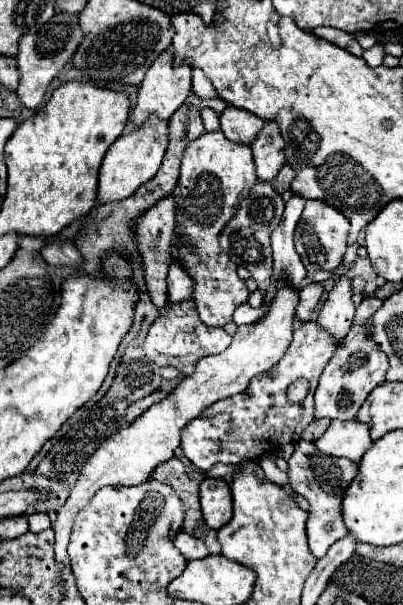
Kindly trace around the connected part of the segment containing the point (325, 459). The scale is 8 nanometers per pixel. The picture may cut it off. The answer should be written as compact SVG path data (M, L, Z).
M299 440L295 444L295 452L289 458L289 486L301 494L309 502L309 520L307 520L307 540L309 540L309 550L315 558L325 556L325 552L331 548L333 542L339 538L347 536L349 530L343 522L341 514L341 500L345 496L347 486L355 480L359 472L359 464L349 460L349 458L331 458L321 452L317 452L313 442Z

